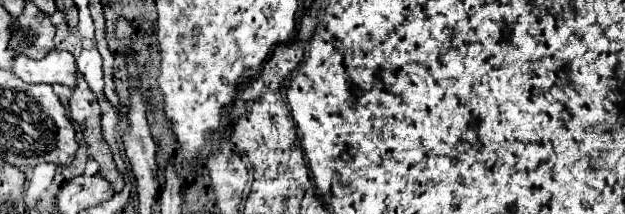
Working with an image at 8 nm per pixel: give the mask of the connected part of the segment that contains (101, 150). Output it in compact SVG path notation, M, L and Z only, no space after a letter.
M77 74L77 86L73 88L73 94L69 98L69 116L79 124L83 132L83 140L89 146L89 154L99 164L99 176L111 184L113 192L121 192L123 178L117 172L109 146L101 138L99 114L101 110L97 104L97 96L91 92L83 76Z

